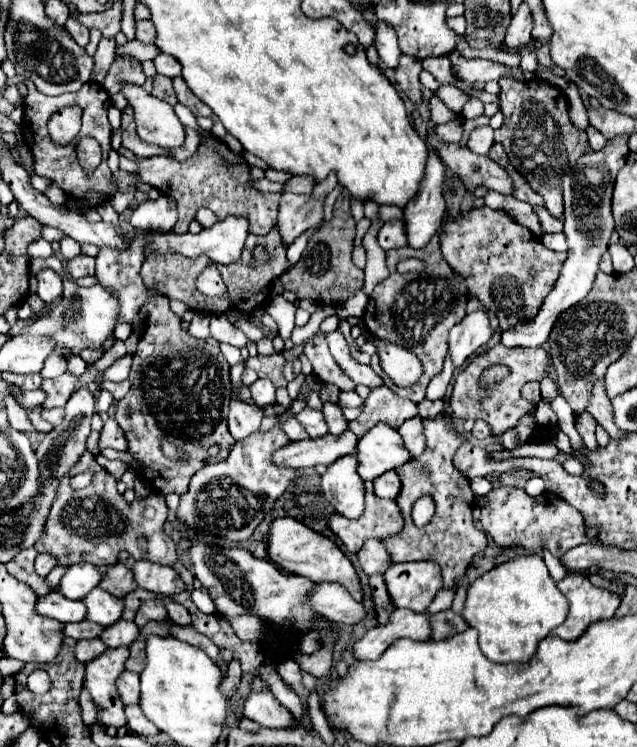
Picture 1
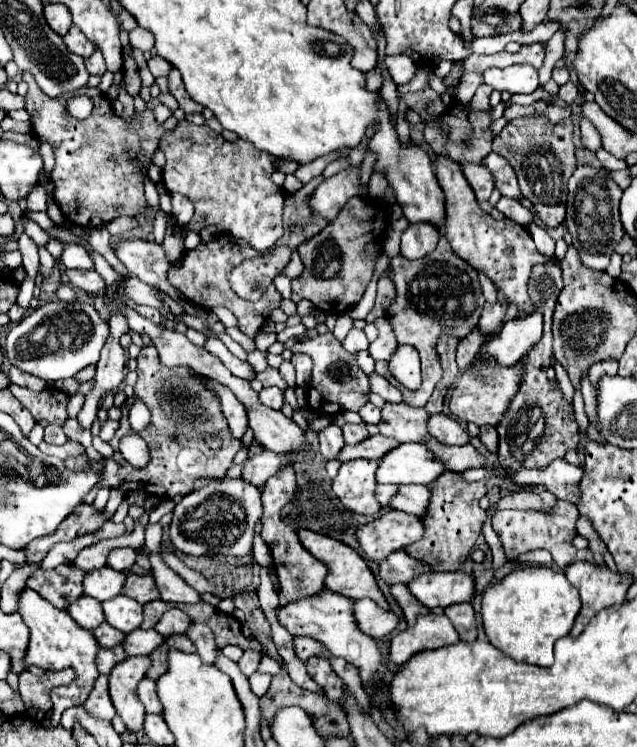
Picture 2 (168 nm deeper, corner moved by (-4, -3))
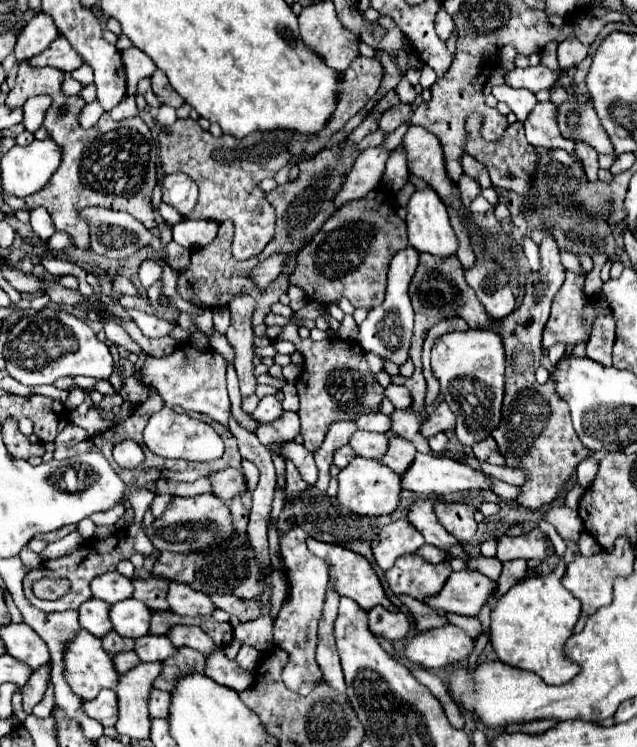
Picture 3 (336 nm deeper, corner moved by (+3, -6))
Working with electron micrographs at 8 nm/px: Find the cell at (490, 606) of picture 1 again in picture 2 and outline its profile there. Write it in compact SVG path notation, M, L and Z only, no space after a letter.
M520 567L506 575L502 581L496 581L482 595L482 625L490 643L502 653L510 655L514 661L532 663L538 667L550 667L554 663L552 647L556 639L566 637L572 629L572 623L580 611L580 595L574 585L568 583L562 571L550 567Z

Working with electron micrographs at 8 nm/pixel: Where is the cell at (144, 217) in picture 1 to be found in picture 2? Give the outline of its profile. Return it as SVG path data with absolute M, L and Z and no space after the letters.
M172 193L172 217L178 219L180 223L188 223L194 215L194 205L190 203L190 199L186 199L186 195L178 195L178 193Z

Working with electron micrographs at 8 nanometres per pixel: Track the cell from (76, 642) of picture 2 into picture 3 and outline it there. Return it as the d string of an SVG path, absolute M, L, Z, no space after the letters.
M79 630L71 642L65 644L65 652L63 652L63 676L65 682L69 684L69 688L81 698L81 700L91 700L99 694L99 690L103 688L115 688L117 686L117 678L119 674L115 674L111 656L107 652L103 652L101 648L101 640L93 634L89 634L87 630Z

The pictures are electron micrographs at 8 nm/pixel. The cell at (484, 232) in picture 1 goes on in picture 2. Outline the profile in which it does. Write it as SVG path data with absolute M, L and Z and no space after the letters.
M438 155L434 165L436 165L438 183L440 183L440 187L442 187L444 195L446 195L446 227L444 227L444 235L448 237L452 249L466 263L470 263L474 269L488 275L494 281L496 289L508 301L518 303L520 311L530 313L532 305L530 305L530 299L528 299L528 293L526 293L530 269L536 263L548 263L548 261L556 261L556 259L540 255L536 251L536 245L534 245L530 233L522 225L514 223L512 219L496 221L492 215L484 213L478 207L478 201L474 197L474 191L472 191L470 183L462 175L460 163L456 163L452 159L446 159L444 155Z

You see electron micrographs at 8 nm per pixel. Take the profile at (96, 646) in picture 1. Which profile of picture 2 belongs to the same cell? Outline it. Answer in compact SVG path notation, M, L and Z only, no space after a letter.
M116 645L116 647L110 647L110 649L100 649L98 659L96 659L98 661L98 671L108 675L114 669L114 665L124 661L124 659L128 659L128 655L126 655L122 645Z

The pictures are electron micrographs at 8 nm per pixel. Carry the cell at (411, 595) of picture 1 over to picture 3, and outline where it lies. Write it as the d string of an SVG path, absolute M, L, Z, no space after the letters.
M461 570L453 572L447 578L443 590L439 590L435 596L427 596L425 604L433 610L477 616L481 606L489 600L493 588L495 582L483 576L481 572Z

